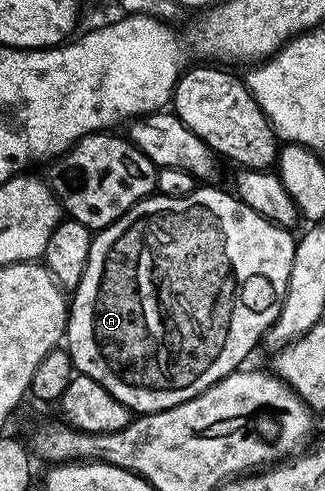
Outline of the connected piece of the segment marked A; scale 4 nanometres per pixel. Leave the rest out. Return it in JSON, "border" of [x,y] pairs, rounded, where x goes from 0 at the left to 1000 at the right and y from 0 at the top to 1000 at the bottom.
{"border":[[[618,377],[575,401],[514,401],[474,393],[458,403],[428,409],[378,442],[366,442],[342,458],[295,473],[280,499],[280,515],[268,523],[268,548],[255,548],[255,572],[218,597],[212,617],[212,658],[200,666],[197,697],[206,701],[212,725],[225,729],[225,745],[246,762],[305,776],[382,829],[409,841],[462,837],[511,837],[538,825],[622,804],[649,784],[662,784],[714,756],[732,754],[742,739],[812,692],[828,664],[858,646],[858,629],[871,621],[871,605],[883,589],[883,572],[895,564],[895,532],[908,523],[914,487],[905,473],[883,462],[862,462],[822,442],[785,434],[726,395],[677,389],[668,377]]]}

